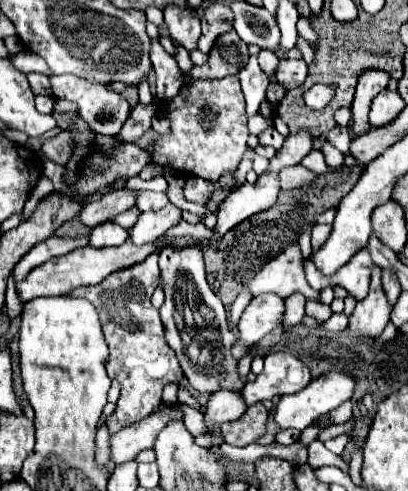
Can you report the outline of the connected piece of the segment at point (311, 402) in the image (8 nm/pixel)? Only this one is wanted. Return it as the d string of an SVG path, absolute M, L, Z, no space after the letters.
M325 372L321 378L313 380L301 392L281 396L281 400L277 404L277 414L275 414L275 420L279 424L279 430L281 428L295 428L295 430L301 430L303 432L319 416L329 414L333 408L337 408L339 404L343 404L345 400L349 400L351 394L353 394L353 390L355 390L355 380L353 380L351 372Z

